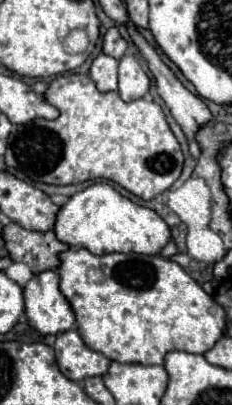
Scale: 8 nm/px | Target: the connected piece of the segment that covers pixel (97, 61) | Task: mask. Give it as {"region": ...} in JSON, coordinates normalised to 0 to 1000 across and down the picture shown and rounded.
{"region":[[[435,131],[427,141],[401,146],[384,185],[409,200],[427,225],[496,225],[504,220],[504,146]]]}

